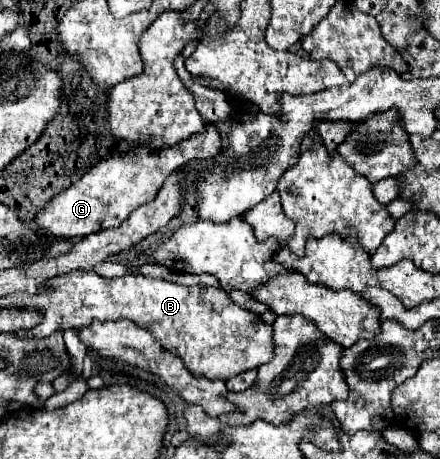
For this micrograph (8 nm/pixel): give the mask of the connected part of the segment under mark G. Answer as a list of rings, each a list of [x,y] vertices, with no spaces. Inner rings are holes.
[[[208,125],[204,133],[190,137],[190,141],[180,141],[170,149],[162,149],[160,153],[150,153],[146,147],[136,147],[126,155],[112,155],[96,163],[84,177],[80,177],[74,185],[54,195],[34,217],[34,227],[42,231],[50,231],[50,235],[58,239],[74,239],[86,237],[90,233],[98,233],[102,229],[118,227],[132,211],[140,205],[150,203],[164,181],[190,159],[208,159],[220,153],[222,141],[218,129]]]

